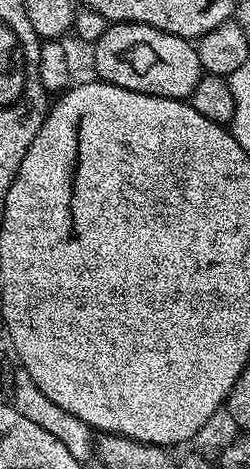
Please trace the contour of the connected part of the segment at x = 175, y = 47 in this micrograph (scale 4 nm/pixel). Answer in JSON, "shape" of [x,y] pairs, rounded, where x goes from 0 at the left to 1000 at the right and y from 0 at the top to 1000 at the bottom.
{"shape":[[[452,47],[424,58],[420,70],[368,96],[372,136],[408,173],[504,188],[528,196],[580,196],[592,205],[648,205],[688,213],[740,213],[768,207],[780,183],[812,160],[788,104],[744,79],[668,72],[584,51],[508,51]]]}

